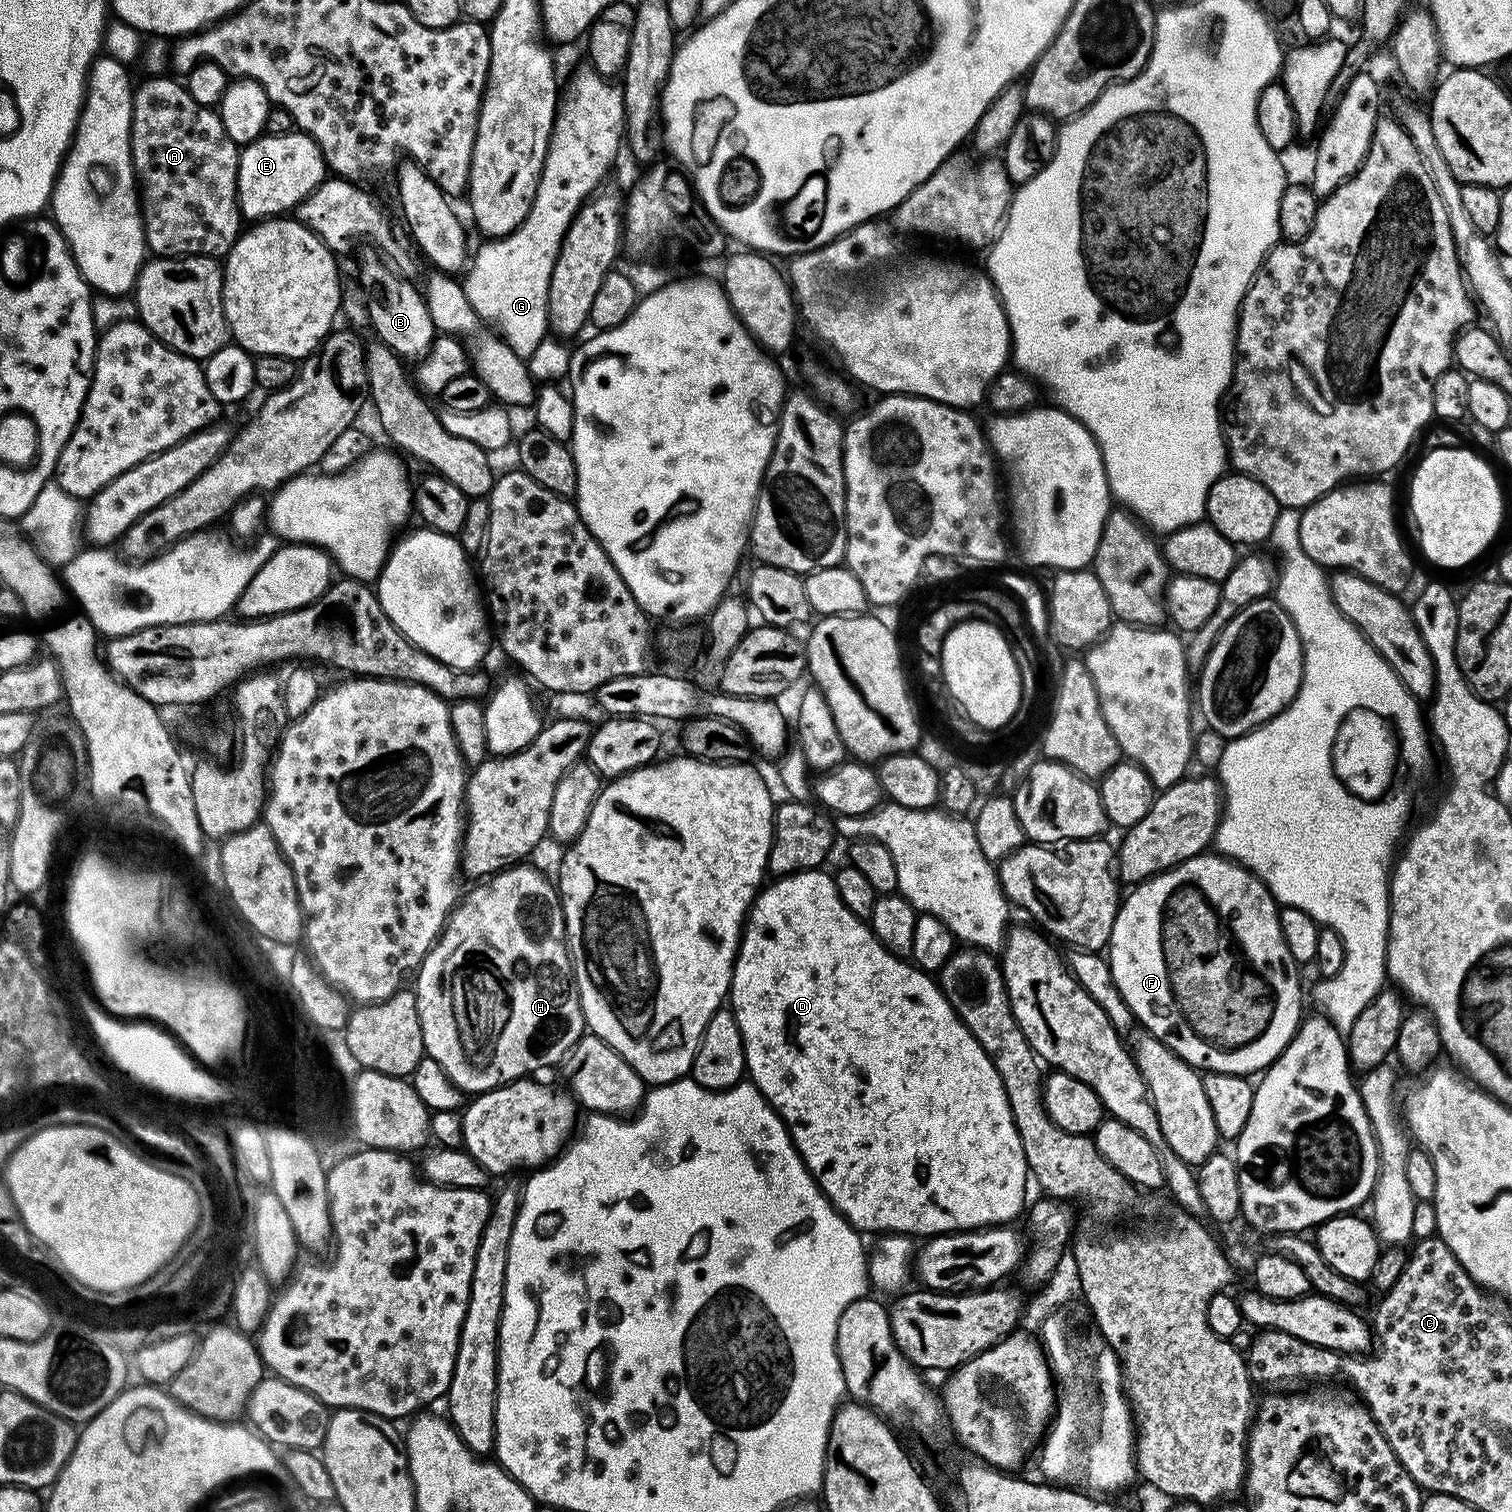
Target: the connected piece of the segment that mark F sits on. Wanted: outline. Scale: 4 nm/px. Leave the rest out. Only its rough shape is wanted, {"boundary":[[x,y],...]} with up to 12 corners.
{"boundary":[[1201,854],[1106,947],[1147,1035],[1251,1077],[1300,1027],[1280,908]]}

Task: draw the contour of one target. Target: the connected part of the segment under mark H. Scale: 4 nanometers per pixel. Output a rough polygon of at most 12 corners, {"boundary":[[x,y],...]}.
{"boundary":[[521,862],[414,977],[427,1056],[464,1094],[585,1035],[557,885]]}

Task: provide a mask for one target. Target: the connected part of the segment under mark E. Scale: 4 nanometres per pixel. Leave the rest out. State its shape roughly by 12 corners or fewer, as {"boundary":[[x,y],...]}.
{"boundary":[[307,133],[240,151],[236,197],[249,221],[295,209],[328,176]]}

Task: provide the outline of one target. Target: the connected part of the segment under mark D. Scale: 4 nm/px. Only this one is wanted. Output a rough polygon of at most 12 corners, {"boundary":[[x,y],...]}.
{"boundary":[[829,873],[761,887],[747,1075],[848,1223],[1011,1223],[1004,1083]]}

